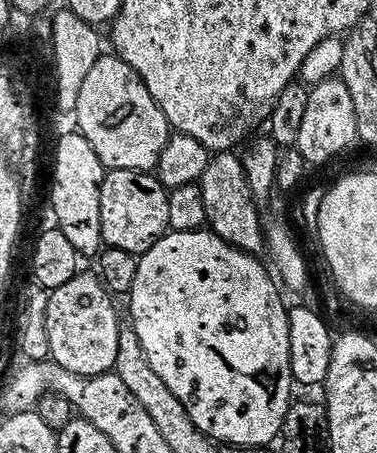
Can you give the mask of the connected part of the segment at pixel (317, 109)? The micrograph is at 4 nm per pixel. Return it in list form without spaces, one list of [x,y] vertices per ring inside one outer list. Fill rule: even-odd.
[[[339,77],[314,85],[305,102],[303,127],[299,127],[299,139],[295,149],[301,153],[306,166],[325,165],[341,157],[359,141],[359,123],[355,119],[355,103],[347,90],[345,81]]]

